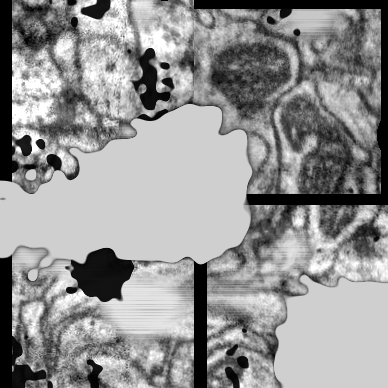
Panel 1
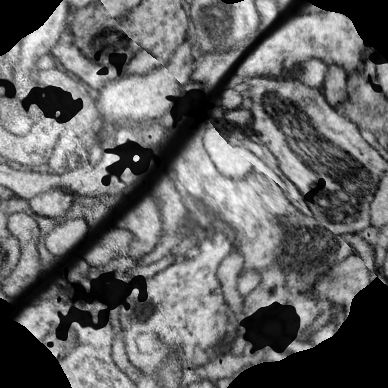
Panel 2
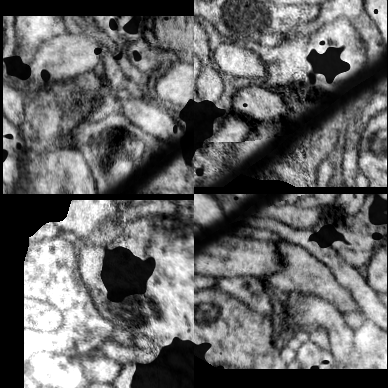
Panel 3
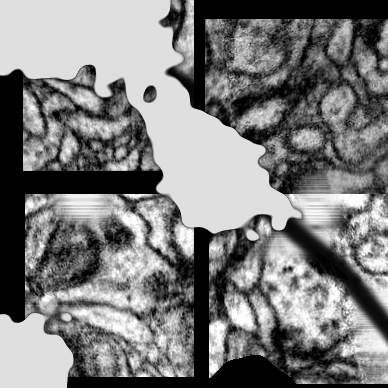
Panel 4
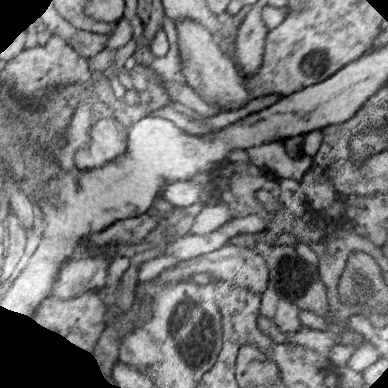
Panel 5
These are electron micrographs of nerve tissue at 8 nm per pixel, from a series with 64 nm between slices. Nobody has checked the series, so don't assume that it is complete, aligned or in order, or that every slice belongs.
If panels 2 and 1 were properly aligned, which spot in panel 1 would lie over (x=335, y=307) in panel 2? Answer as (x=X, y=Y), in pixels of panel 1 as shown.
(x=255, y=14)

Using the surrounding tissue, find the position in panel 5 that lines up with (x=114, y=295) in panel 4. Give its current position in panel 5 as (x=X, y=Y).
(x=24, y=154)

